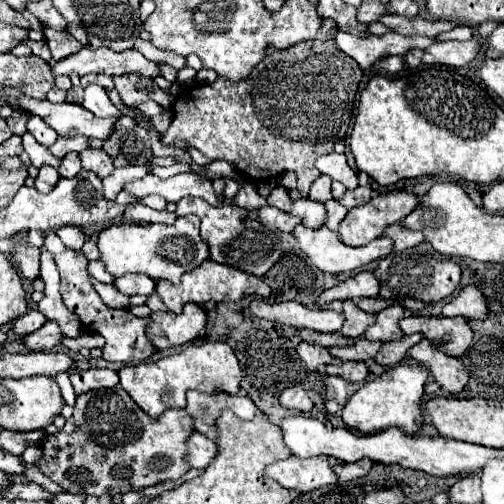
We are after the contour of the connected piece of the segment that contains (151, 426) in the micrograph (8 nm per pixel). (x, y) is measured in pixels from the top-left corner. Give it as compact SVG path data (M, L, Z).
M119 387L113 389L97 389L77 395L77 403L73 407L73 415L65 421L65 427L43 439L43 457L35 461L35 465L55 481L67 493L85 493L85 495L117 495L137 491L147 485L157 485L167 479L179 479L187 473L185 465L185 439L193 431L193 421L185 413L185 409L167 409L161 417L151 419L143 409L135 405L135 401Z

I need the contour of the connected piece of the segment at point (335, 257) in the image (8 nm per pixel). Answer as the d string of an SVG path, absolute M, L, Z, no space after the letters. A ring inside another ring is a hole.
M297 225L293 229L293 237L297 239L299 249L311 261L311 265L317 267L319 271L331 273L331 275L359 269L359 267L363 267L363 265L367 265L367 263L371 263L371 261L375 261L375 259L385 257L385 255L391 253L391 239L387 239L387 237L379 237L379 239L375 239L375 241L363 245L363 247L349 247L349 245L341 243L339 237L337 237L337 233L331 231L331 229L327 229L325 225L319 227L319 229L309 229L305 225Z

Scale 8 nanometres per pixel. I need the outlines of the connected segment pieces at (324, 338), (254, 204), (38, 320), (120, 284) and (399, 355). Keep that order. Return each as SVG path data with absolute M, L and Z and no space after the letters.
M301 329L299 335L305 343L323 345L323 347L347 347L347 345L355 343L355 341L343 337L341 333L317 333L317 331L311 331L311 329Z
M243 179L243 181L239 181L239 185L241 185L239 193L233 197L235 205L239 205L239 207L243 207L247 211L257 211L263 205L267 205L267 199L257 193L257 187L251 181Z
M31 309L31 311L27 311L23 317L17 317L17 319L13 321L13 331L15 331L17 335L25 337L25 335L37 331L39 327L43 327L43 323L45 323L45 315L43 315L41 311Z
M123 275L117 277L113 285L123 295L151 295L155 291L155 281L147 275Z
M415 333L415 335L409 335L409 337L403 337L399 341L389 341L389 343L383 343L379 353L375 355L375 363L383 365L383 367L391 367L391 365L397 365L405 359L407 355L407 349L411 349L411 345L419 343L423 339L423 335Z

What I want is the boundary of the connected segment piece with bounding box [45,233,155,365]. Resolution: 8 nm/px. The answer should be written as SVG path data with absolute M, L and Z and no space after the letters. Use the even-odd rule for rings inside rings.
M49 233L45 237L45 249L53 255L57 269L61 273L61 297L63 297L63 305L73 311L75 315L79 315L81 323L93 331L105 337L105 345L103 345L103 359L111 361L111 363L127 363L127 365L135 365L135 363L143 363L145 359L149 359L155 353L155 347L151 345L149 337L145 335L145 327L147 327L147 317L139 319L135 317L131 311L127 309L111 309L107 307L101 297L97 295L97 291L91 285L89 273L87 273L87 257L81 251L71 251L67 249L61 239L55 233Z

